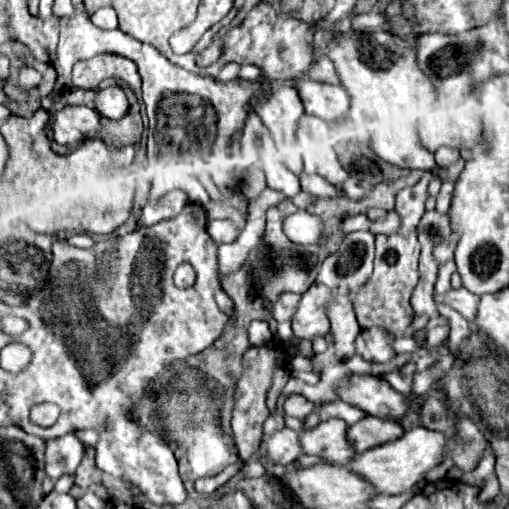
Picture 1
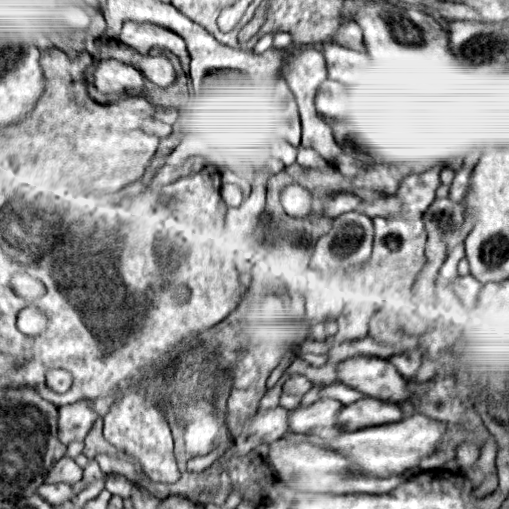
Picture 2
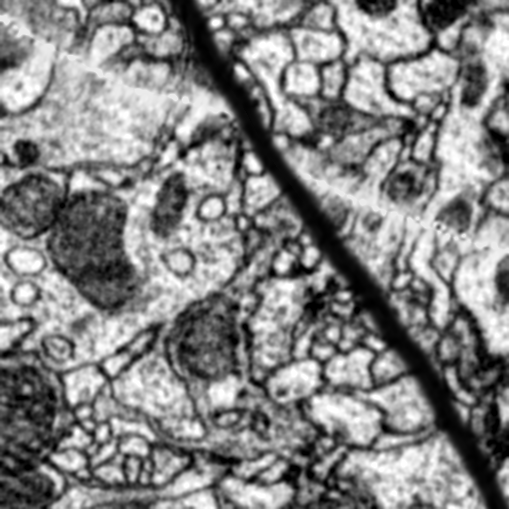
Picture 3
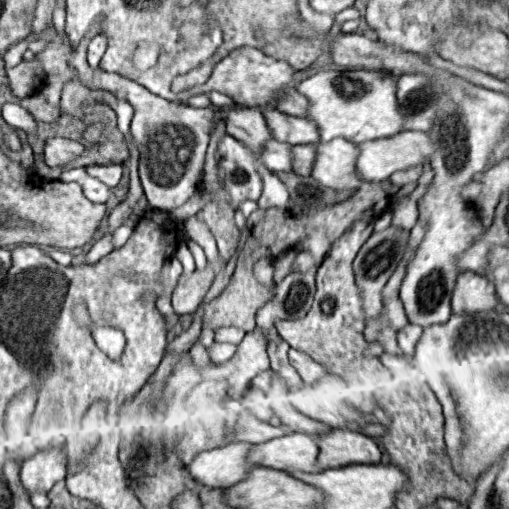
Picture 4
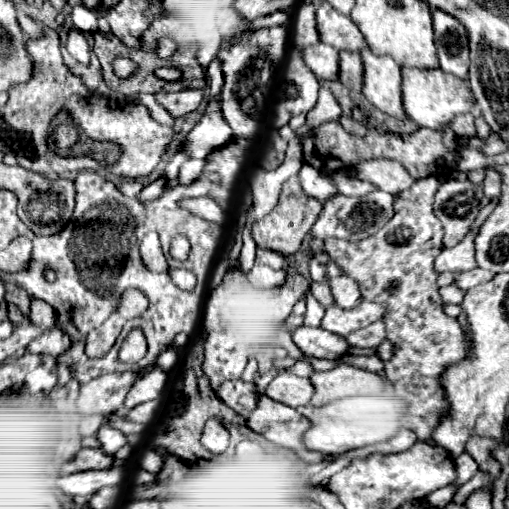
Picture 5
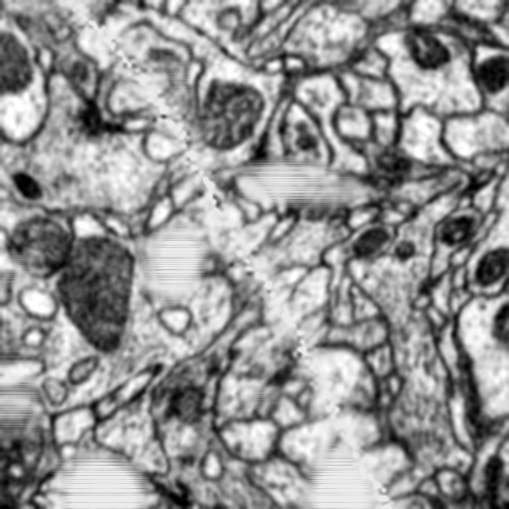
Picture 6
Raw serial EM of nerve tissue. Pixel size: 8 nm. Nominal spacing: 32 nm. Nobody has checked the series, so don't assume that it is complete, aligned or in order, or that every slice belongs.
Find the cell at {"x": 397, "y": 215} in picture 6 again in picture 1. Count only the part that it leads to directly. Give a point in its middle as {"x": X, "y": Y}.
{"x": 392, "y": 222}

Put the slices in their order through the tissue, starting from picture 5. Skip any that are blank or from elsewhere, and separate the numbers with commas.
5, 4, 6, 3, 2, 1

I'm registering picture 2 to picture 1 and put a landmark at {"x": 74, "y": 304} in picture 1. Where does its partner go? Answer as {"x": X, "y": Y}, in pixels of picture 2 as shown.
{"x": 90, "y": 267}

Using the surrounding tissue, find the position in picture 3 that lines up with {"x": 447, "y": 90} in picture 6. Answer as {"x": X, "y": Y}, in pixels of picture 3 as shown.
{"x": 391, "y": 34}

